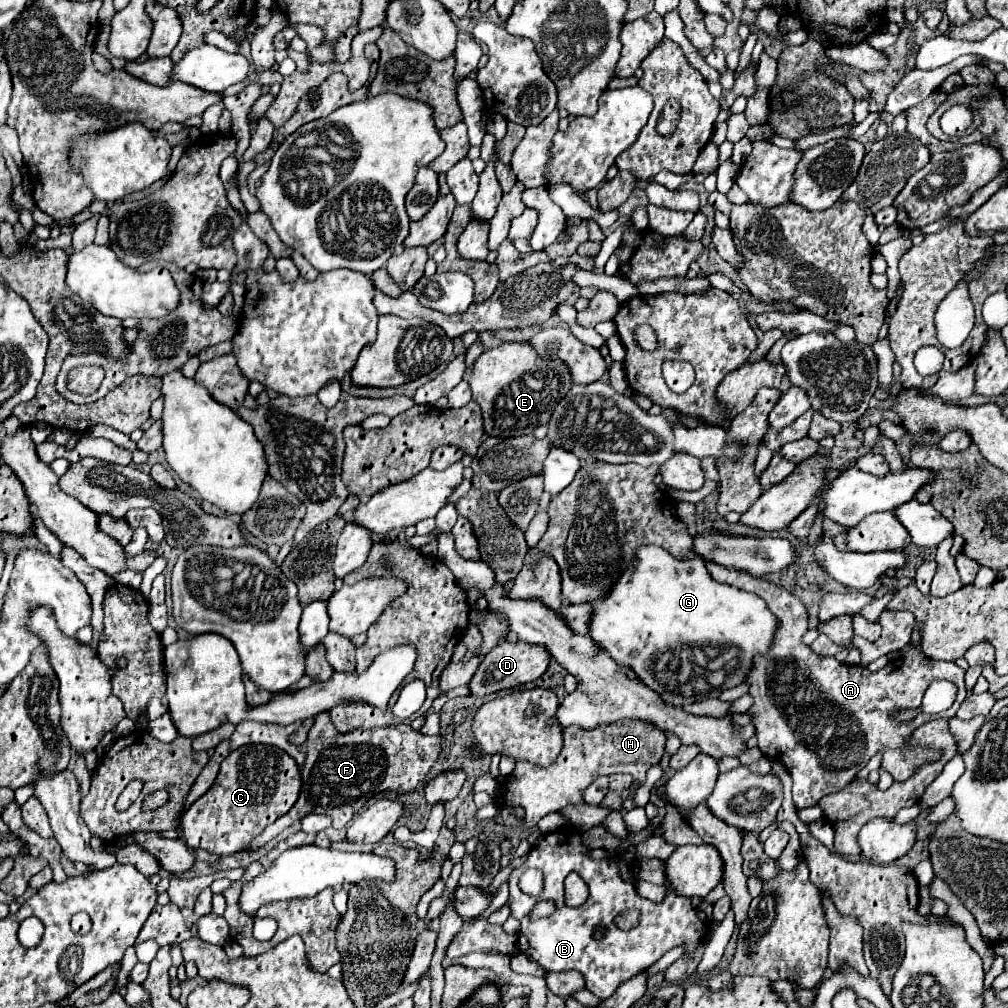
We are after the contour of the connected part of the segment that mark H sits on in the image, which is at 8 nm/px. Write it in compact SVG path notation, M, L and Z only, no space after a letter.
M619 720L615 724L599 726L593 730L567 726L563 728L563 750L551 766L539 768L523 760L517 762L513 774L505 778L505 784L501 788L499 814L495 816L495 820L501 824L519 824L519 820L511 816L509 806L523 806L523 826L535 828L543 816L557 812L567 804L585 804L583 792L587 784L595 782L599 776L626 773L631 774L639 784L645 784L647 770L659 764L661 756L665 754L665 740L667 734L663 730L653 728L651 724L641 720Z

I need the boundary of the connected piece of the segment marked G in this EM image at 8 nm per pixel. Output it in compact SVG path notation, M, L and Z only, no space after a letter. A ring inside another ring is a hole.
M643 546L637 550L637 558L635 562L623 572L623 576L617 580L617 584L611 588L611 592L603 598L593 602L595 606L595 614L593 614L593 622L591 622L591 636L593 640L611 654L611 658L621 664L621 666L629 666L633 668L633 672L655 692L661 694L661 698L667 704L673 704L673 694L683 694L683 696L691 696L697 694L699 700L709 698L709 678L713 674L721 674L719 678L719 692L725 688L731 688L731 668L735 668L735 656L739 654L739 684L745 680L747 672L753 668L753 660L755 656L763 656L771 650L771 640L775 640L775 628L779 626L779 620L775 620L775 614L771 614L771 610L767 608L765 600L739 590L735 586L729 584L721 584L715 582L709 572L705 570L705 562L701 558L693 558L693 560L677 560L673 558L667 550L663 550L661 546ZM701 642L711 642L711 644L721 644L721 646L731 646L739 652L723 652L723 660L725 660L725 668L721 668L719 672L715 670L707 670L707 668L697 668L697 674L693 674L687 682L669 682L667 674L673 672L671 670L655 670L653 672L657 676L651 676L651 672L647 672L647 668L651 668L651 660L657 660L661 654L665 652L673 652L681 646L701 646ZM659 680L663 680L667 686L659 688Z

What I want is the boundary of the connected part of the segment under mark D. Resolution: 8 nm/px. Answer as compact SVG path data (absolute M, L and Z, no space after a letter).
M521 640L501 642L491 652L487 652L483 656L481 666L477 668L475 676L469 682L471 694L481 698L481 696L491 694L491 692L499 692L499 690L505 690L505 688L513 688L513 686L519 686L519 684L533 682L533 680L537 680L539 676L545 674L547 666L549 666L549 660L551 660L551 654L543 646L527 644L527 642L521 642Z

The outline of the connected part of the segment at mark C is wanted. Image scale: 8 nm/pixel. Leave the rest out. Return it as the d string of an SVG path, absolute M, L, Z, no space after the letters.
M267 744L241 746L221 764L213 786L183 814L181 830L189 848L203 848L217 856L235 854L265 826L291 810L301 792L301 772L295 760Z

